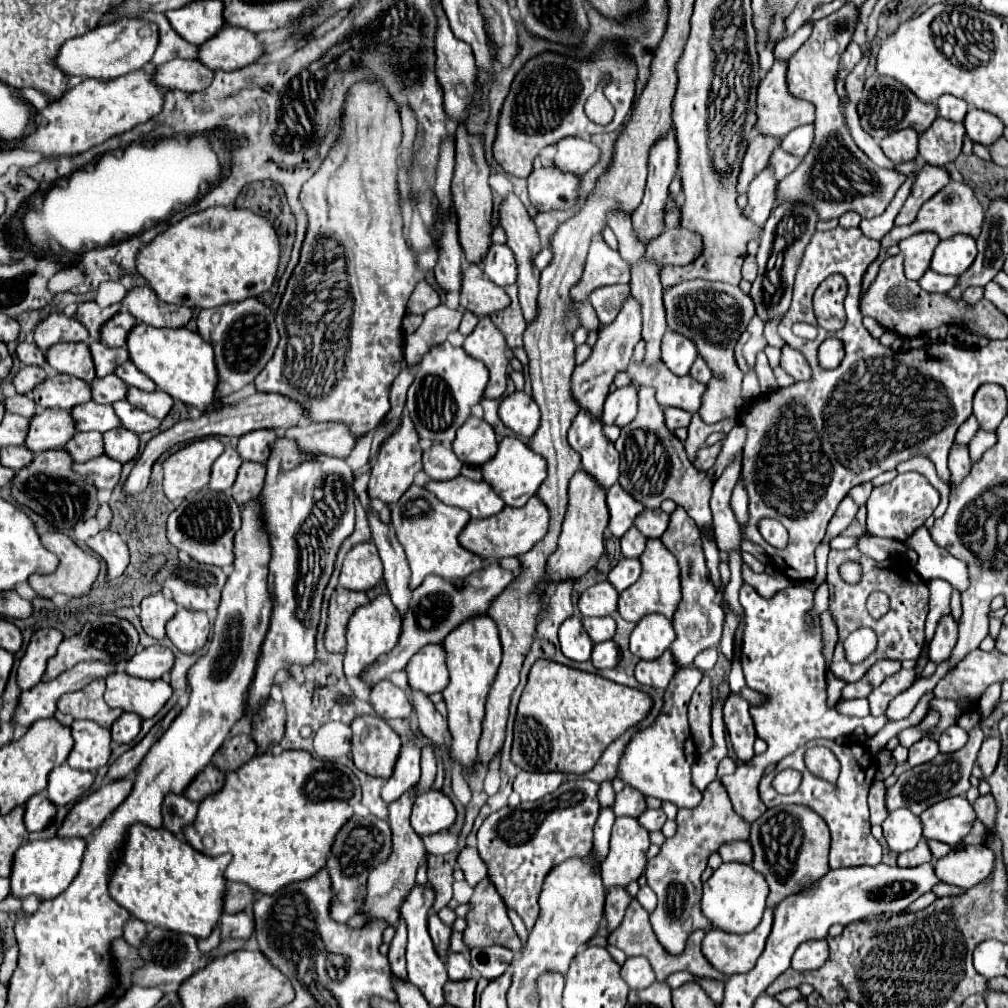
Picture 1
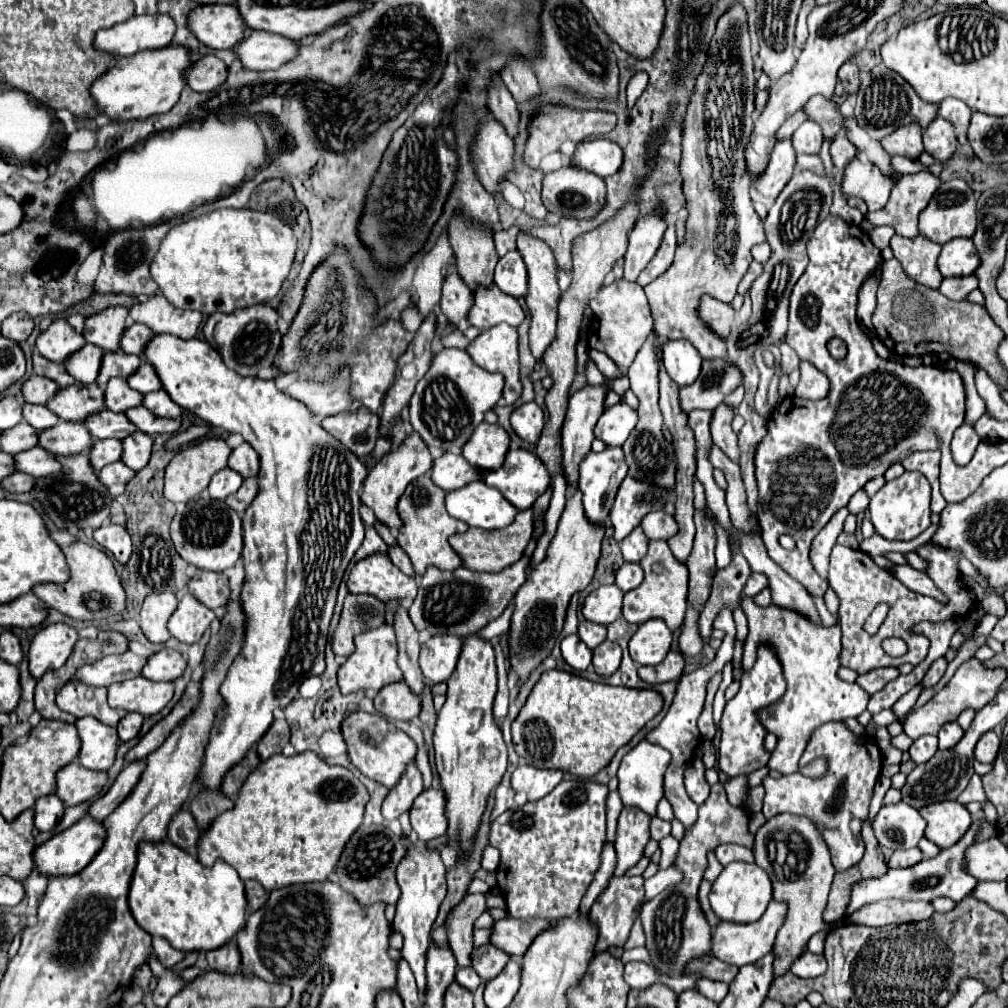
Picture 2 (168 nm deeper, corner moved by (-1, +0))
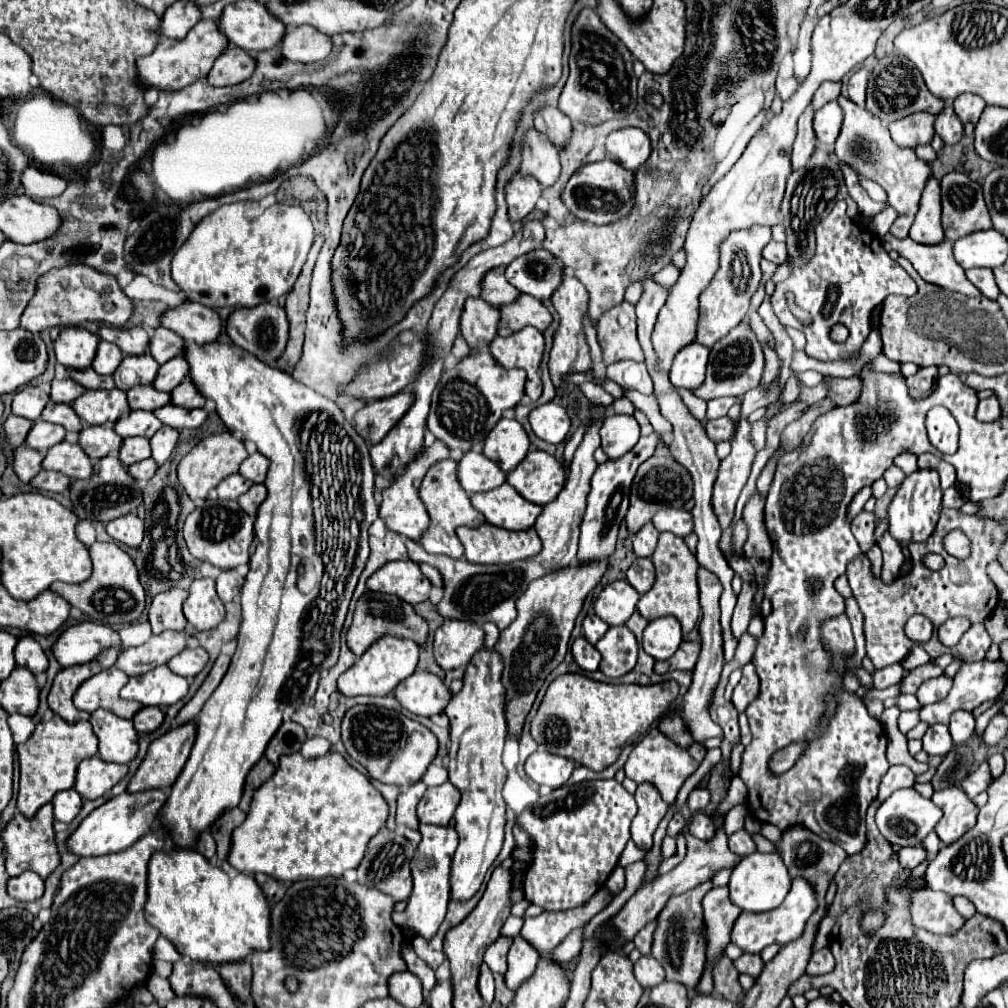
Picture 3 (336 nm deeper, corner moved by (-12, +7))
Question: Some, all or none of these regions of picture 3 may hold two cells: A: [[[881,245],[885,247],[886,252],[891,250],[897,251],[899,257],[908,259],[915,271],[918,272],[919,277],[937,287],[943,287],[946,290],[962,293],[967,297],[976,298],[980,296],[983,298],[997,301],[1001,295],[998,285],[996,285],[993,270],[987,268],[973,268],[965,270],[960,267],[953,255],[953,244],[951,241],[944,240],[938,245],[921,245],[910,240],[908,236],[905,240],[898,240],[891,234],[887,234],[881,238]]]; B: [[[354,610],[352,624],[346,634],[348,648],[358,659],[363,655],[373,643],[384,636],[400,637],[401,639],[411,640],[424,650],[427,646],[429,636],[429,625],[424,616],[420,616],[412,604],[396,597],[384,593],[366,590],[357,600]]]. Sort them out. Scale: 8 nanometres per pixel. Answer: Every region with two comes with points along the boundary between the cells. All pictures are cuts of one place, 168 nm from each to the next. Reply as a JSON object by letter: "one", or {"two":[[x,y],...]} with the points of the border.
{"A":{"two":[[965,270],[965,276],[978,290],[980,295]]},"B":"one"}

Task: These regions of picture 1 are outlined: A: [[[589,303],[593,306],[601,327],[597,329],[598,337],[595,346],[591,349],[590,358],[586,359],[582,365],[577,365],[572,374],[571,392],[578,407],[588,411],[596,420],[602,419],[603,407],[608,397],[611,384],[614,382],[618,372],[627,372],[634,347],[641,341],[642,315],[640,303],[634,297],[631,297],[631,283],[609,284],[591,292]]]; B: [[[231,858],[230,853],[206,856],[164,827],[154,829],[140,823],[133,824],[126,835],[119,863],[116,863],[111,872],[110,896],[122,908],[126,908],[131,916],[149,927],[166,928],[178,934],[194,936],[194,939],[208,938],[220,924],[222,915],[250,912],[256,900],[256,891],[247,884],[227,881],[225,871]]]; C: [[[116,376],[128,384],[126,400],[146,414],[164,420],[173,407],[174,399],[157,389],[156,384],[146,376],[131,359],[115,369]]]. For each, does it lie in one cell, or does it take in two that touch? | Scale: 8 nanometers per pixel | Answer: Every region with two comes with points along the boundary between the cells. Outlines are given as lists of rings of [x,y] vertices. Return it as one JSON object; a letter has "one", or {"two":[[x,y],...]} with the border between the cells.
{"A":{"two":[[630,297],[625,301],[612,321],[601,326]]},"B":{"two":[[227,881],[223,895],[223,909],[225,912]]},"C":{"two":[[129,387],[133,386],[146,391],[156,389]]}}

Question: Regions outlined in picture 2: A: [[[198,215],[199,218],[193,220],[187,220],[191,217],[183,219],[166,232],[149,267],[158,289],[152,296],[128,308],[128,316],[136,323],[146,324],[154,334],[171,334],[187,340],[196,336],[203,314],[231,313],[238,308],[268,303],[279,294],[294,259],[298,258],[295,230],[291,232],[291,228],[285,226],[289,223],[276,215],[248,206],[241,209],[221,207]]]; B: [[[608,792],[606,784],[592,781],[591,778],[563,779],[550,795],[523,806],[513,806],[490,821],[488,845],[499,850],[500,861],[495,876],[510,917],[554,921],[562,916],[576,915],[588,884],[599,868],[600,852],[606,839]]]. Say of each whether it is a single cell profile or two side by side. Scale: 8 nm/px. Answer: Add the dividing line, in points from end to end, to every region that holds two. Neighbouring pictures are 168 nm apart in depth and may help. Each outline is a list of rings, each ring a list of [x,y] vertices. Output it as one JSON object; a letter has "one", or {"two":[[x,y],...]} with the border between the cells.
{"A":{"two":[[159,288],[164,298],[175,307],[196,309],[201,315]]},"B":"one"}

